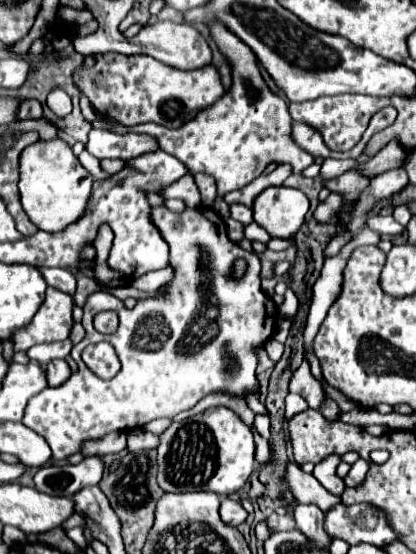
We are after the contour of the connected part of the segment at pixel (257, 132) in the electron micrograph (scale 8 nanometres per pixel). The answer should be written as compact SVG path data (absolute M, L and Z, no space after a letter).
M210 21L208 29L210 29L212 41L216 43L218 51L226 57L232 69L232 85L216 103L202 109L194 119L190 119L178 129L166 129L156 123L142 123L136 127L124 127L124 125L110 127L104 121L96 121L94 127L110 129L116 133L128 133L128 131L148 133L154 139L158 139L160 147L166 153L180 159L190 173L212 175L218 185L218 197L212 209L218 211L220 219L226 221L230 219L230 205L224 201L226 193L246 187L252 179L262 175L272 161L290 163L294 167L294 173L302 175L302 171L314 163L314 157L294 147L294 141L290 139L292 121L290 121L288 105L266 85L254 51L250 51L250 47L242 43L242 39L238 39L232 31L228 31L224 23Z

